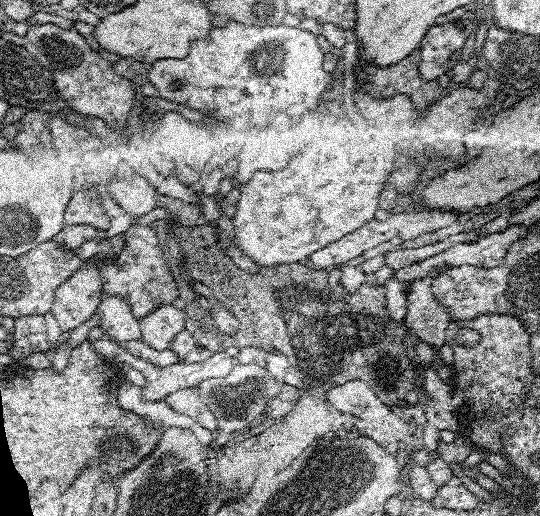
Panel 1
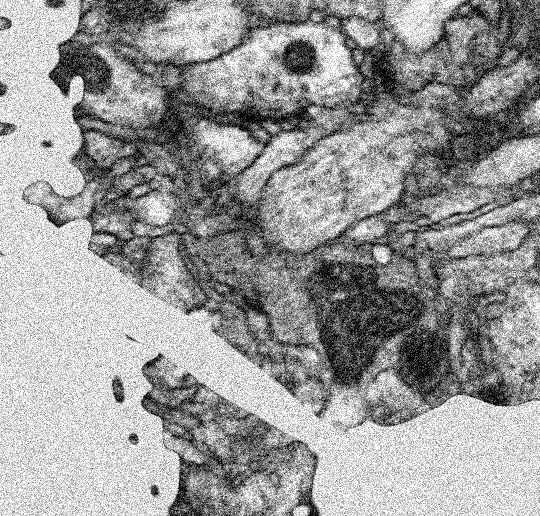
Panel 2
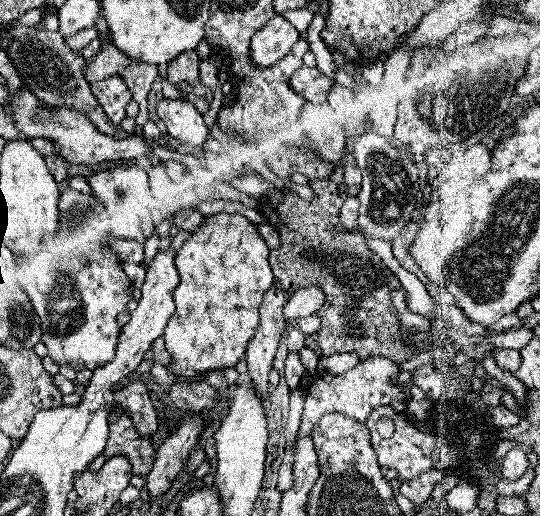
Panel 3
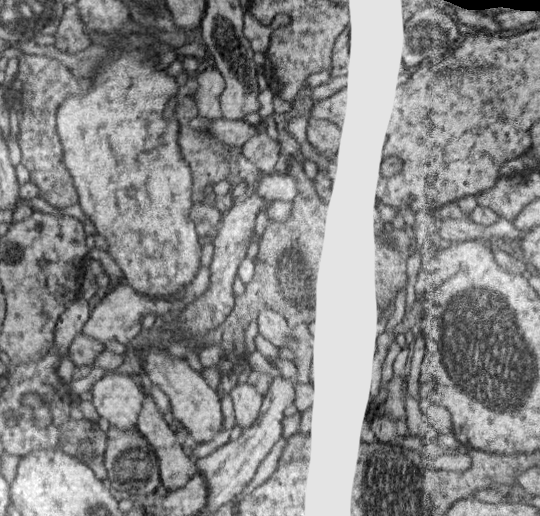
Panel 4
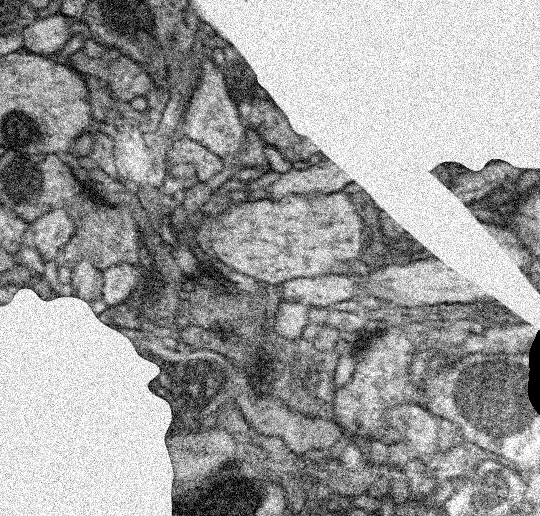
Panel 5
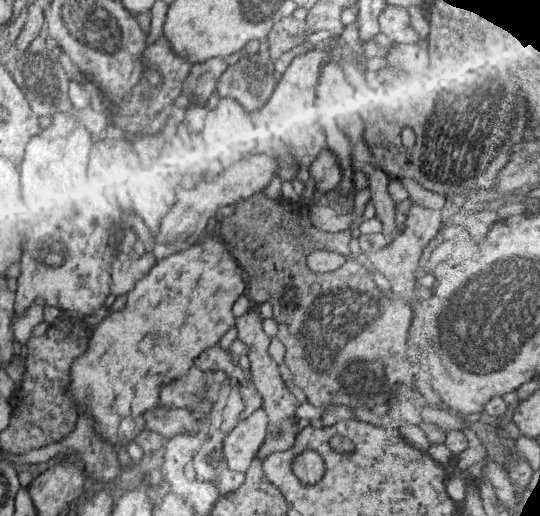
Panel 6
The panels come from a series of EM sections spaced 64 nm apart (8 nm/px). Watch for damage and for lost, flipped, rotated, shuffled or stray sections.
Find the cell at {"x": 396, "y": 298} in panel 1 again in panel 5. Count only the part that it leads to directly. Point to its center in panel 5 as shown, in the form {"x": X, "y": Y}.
{"x": 343, "y": 375}

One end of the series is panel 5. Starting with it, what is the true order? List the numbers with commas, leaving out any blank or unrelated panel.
5, 3, 1, 2, 6, 4

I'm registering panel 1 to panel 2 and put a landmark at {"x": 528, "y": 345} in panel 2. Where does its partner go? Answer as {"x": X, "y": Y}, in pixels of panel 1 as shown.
{"x": 492, "y": 373}

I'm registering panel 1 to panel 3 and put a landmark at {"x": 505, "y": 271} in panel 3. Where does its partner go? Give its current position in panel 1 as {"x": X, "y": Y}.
{"x": 349, "y": 491}

